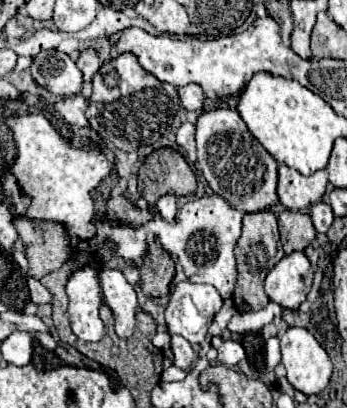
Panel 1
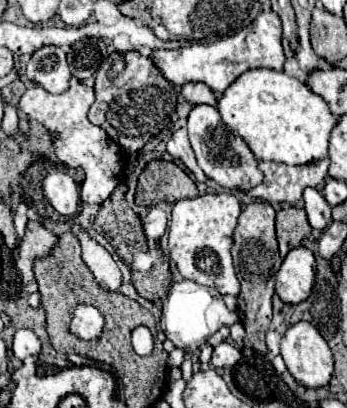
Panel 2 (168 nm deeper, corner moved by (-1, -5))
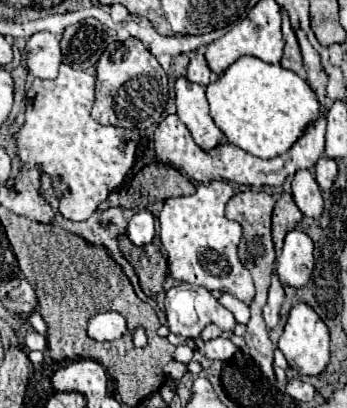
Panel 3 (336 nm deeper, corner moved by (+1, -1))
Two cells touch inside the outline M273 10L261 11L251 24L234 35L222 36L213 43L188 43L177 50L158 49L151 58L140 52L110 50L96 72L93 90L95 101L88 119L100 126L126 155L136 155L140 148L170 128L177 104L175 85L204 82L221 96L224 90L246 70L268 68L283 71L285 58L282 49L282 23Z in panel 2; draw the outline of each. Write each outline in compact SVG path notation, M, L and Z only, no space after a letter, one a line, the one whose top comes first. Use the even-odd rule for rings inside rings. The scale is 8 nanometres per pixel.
M273 10L261 11L251 24L234 35L222 36L213 43L188 43L177 50L158 49L154 51L153 63L173 85L188 82L204 82L216 94L221 96L224 90L246 70L268 68L283 71L285 58L282 49L282 23Z
M110 50L96 72L95 79L95 101L89 109L88 119L100 126L112 141L121 146L126 155L129 155L129 152L136 155L152 138L160 136L164 130L170 128L177 104L177 90L175 85L161 74L153 59L134 50Z

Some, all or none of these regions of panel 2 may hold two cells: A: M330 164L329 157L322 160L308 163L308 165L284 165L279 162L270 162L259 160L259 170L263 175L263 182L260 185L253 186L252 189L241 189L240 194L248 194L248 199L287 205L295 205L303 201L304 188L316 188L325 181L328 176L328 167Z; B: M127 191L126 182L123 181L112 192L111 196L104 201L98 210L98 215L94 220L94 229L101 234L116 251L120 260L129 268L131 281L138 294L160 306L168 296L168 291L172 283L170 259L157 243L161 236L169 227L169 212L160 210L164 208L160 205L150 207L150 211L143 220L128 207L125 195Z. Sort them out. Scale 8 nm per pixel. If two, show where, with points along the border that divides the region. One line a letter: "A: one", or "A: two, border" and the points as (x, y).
A: one
B: two, border (142, 220), (141, 227), (143, 233), (148, 238), (156, 241)

